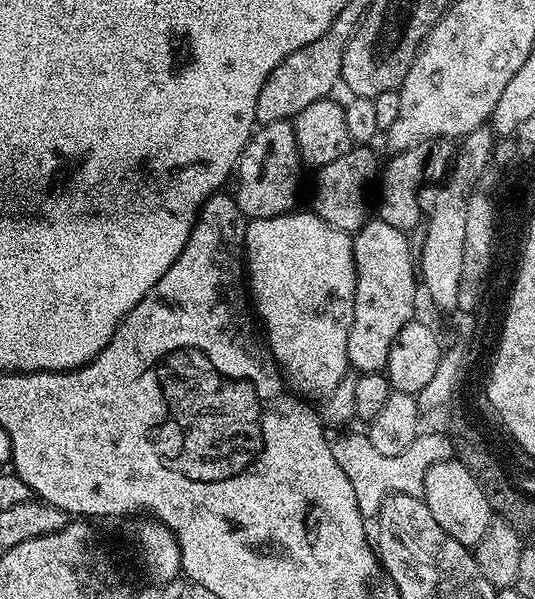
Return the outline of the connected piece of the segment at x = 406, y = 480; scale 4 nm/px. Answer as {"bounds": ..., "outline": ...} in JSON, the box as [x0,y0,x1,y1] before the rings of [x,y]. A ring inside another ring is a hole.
{"bounds":[332,433,454,518],"outline":[[[420,433],[415,442],[401,455],[385,455],[372,446],[368,435],[349,434],[333,443],[332,454],[343,474],[350,479],[362,516],[373,518],[380,512],[386,496],[421,496],[424,493],[427,470],[454,455],[452,439],[448,435]]]}

